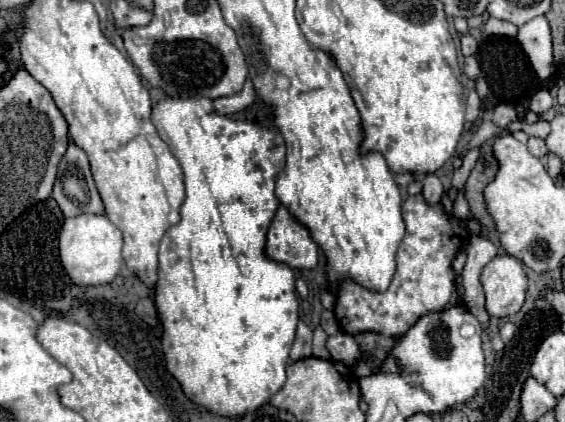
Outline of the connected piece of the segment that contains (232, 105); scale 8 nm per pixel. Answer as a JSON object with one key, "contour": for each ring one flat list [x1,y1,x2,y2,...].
{"contour":[[247,80,241,92,237,92,237,94,233,94,233,96,217,98,217,100,213,102,213,106,215,106,217,114,235,114,235,112,251,106,251,104,255,102,255,98,257,98,255,86,253,86,251,80]]}

